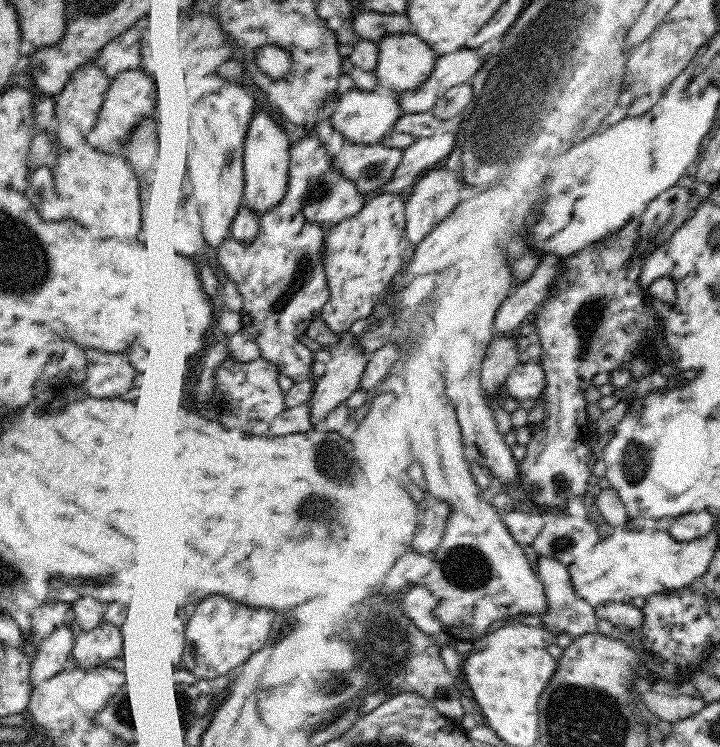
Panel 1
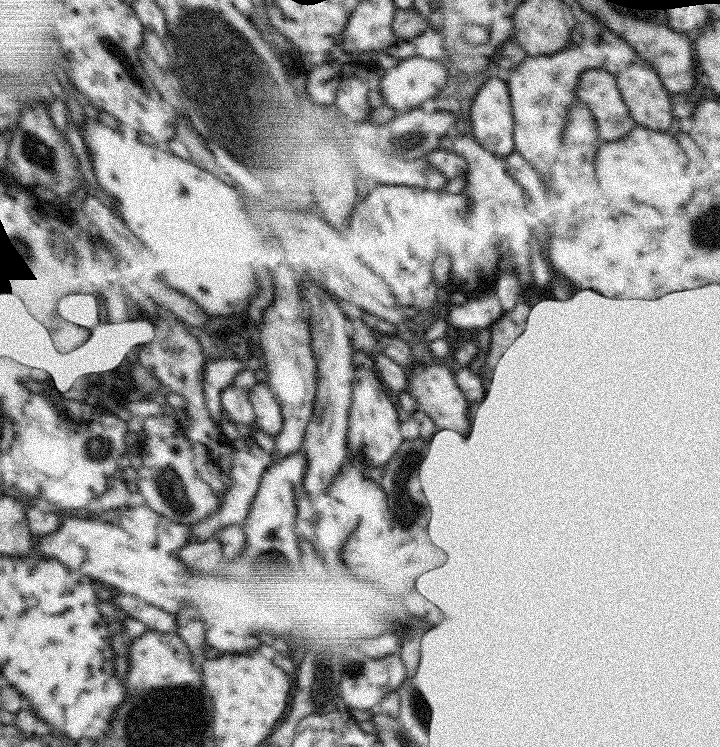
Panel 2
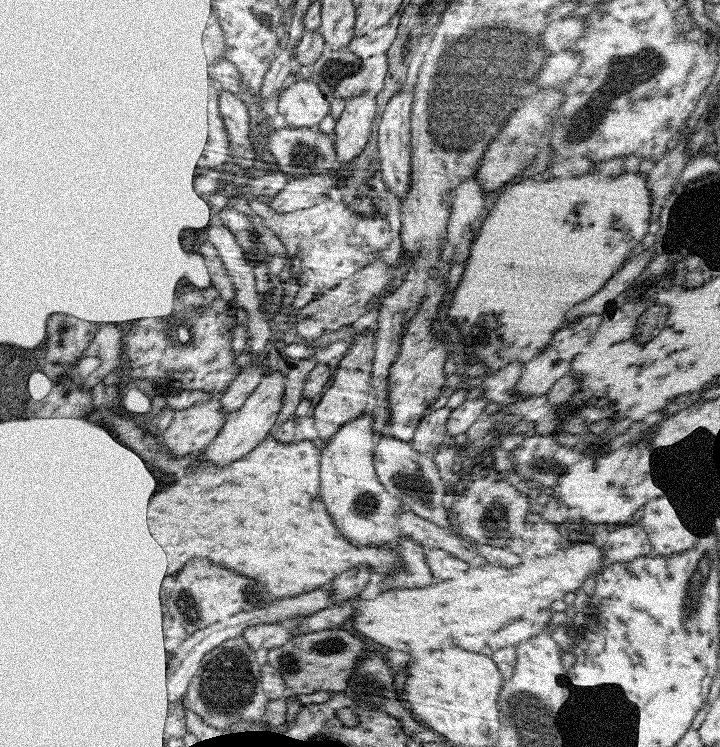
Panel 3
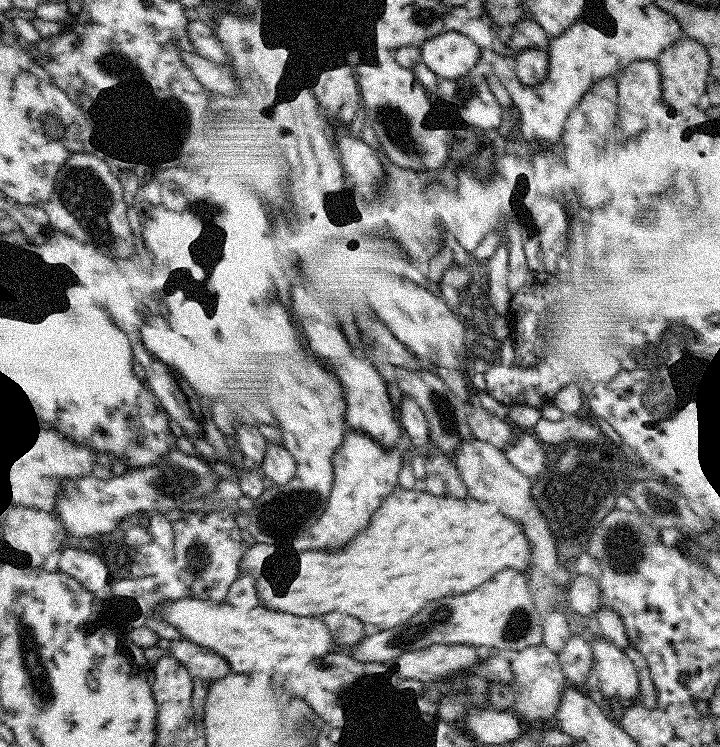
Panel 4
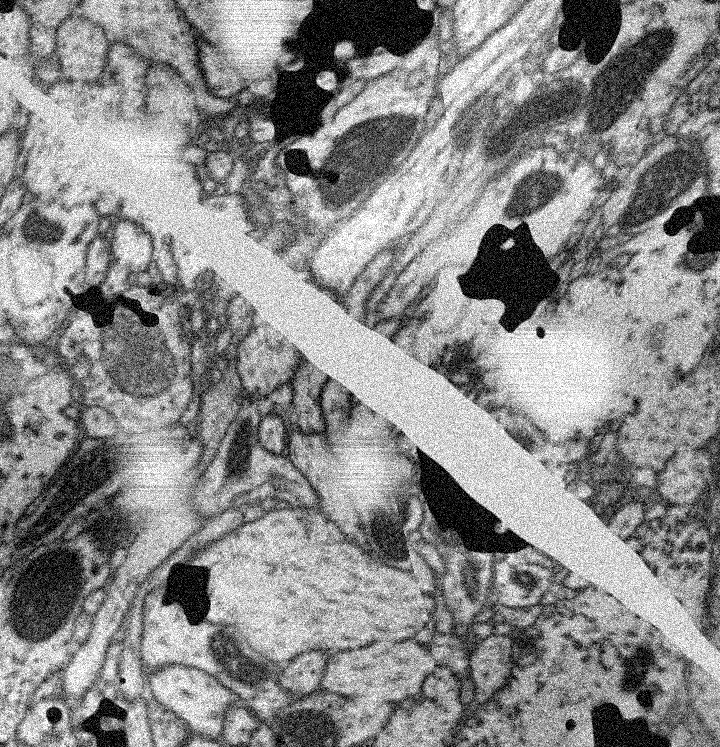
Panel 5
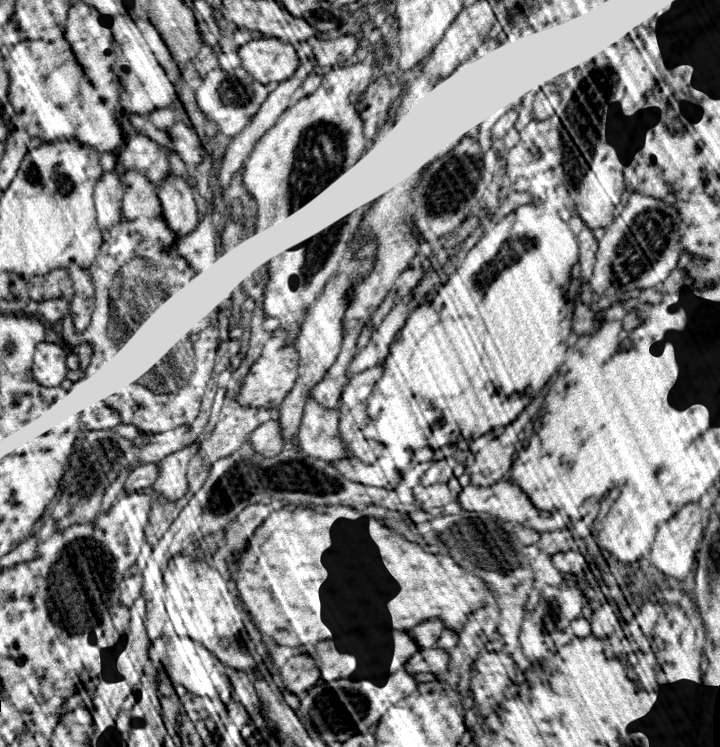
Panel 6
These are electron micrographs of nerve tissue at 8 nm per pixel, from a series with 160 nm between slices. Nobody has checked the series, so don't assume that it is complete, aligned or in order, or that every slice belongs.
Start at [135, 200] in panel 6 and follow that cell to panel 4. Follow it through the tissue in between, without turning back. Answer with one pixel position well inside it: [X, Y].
[552, 226]

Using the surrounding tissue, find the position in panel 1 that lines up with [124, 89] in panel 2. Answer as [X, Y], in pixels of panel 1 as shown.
[652, 69]

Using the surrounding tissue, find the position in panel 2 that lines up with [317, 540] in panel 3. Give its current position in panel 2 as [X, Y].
[360, 543]

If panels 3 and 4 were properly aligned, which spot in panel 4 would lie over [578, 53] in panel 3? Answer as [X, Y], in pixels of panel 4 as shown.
[168, 47]

